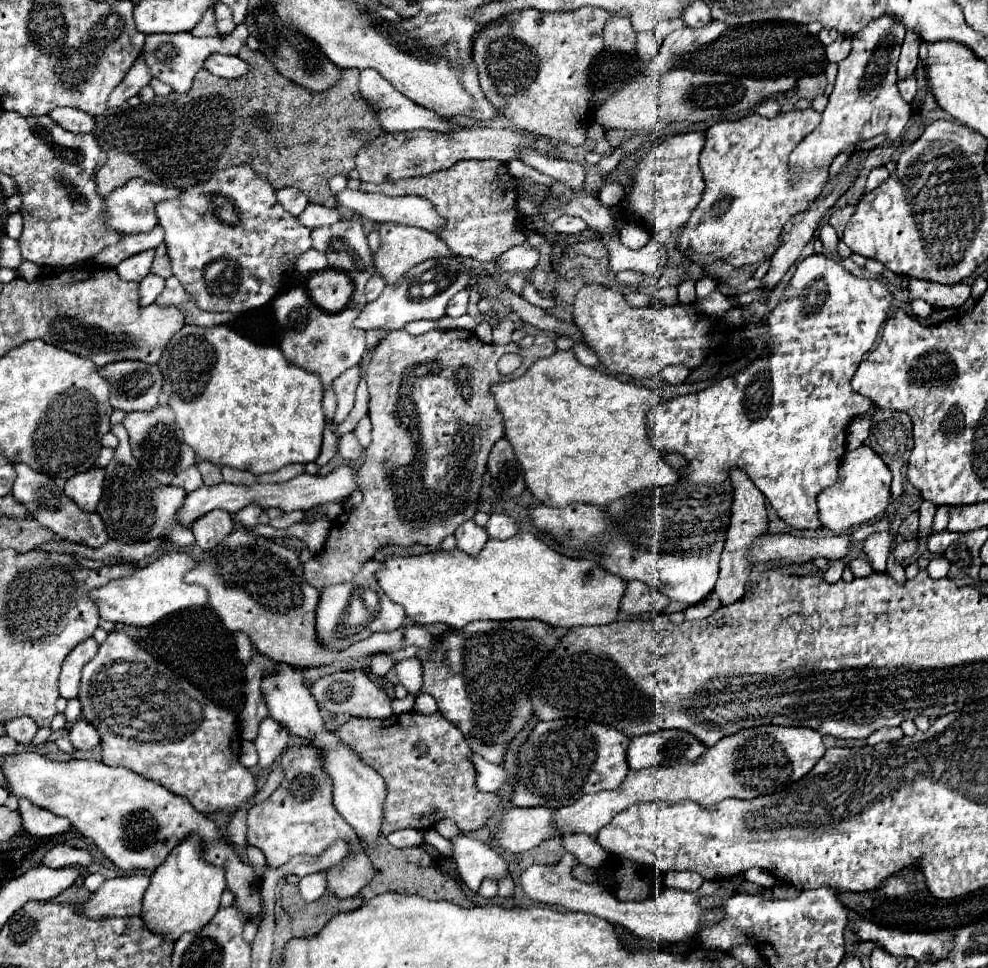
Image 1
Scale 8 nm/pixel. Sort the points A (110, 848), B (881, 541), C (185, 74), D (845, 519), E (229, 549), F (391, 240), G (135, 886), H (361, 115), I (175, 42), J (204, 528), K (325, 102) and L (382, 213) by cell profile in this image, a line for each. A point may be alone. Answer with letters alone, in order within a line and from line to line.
A
B
C I
D
E
F
G
H K
J
L

